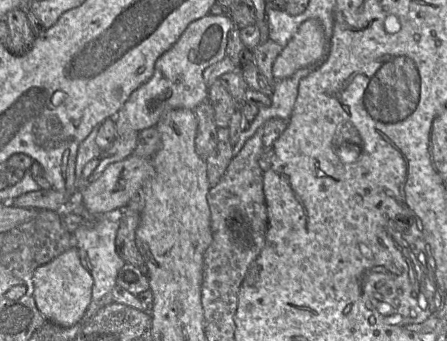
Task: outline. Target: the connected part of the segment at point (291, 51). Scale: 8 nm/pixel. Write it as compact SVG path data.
M316 19L304 21L294 37L283 47L273 64L276 80L291 77L296 71L318 63L325 56L325 36Z

